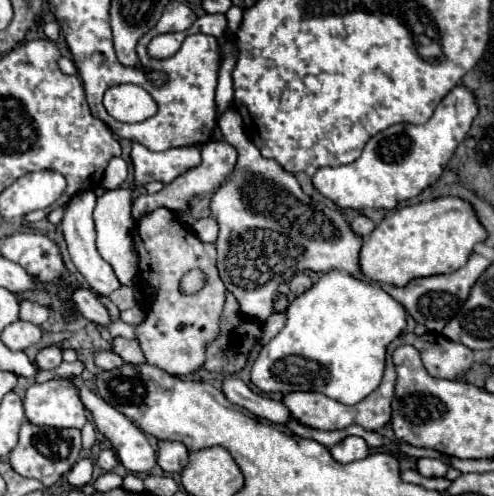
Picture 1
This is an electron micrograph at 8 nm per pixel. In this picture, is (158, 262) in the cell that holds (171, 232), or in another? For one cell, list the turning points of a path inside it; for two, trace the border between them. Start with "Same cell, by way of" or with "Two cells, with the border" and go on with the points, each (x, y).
Same cell, by way of (174, 252)

